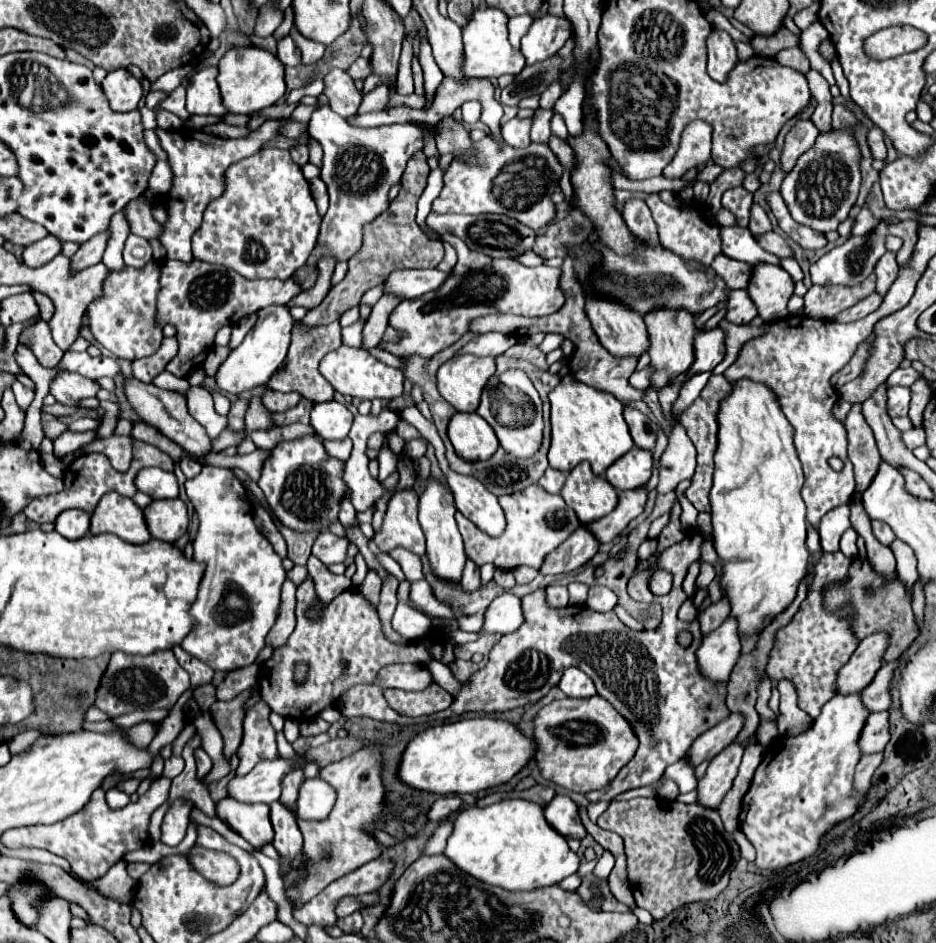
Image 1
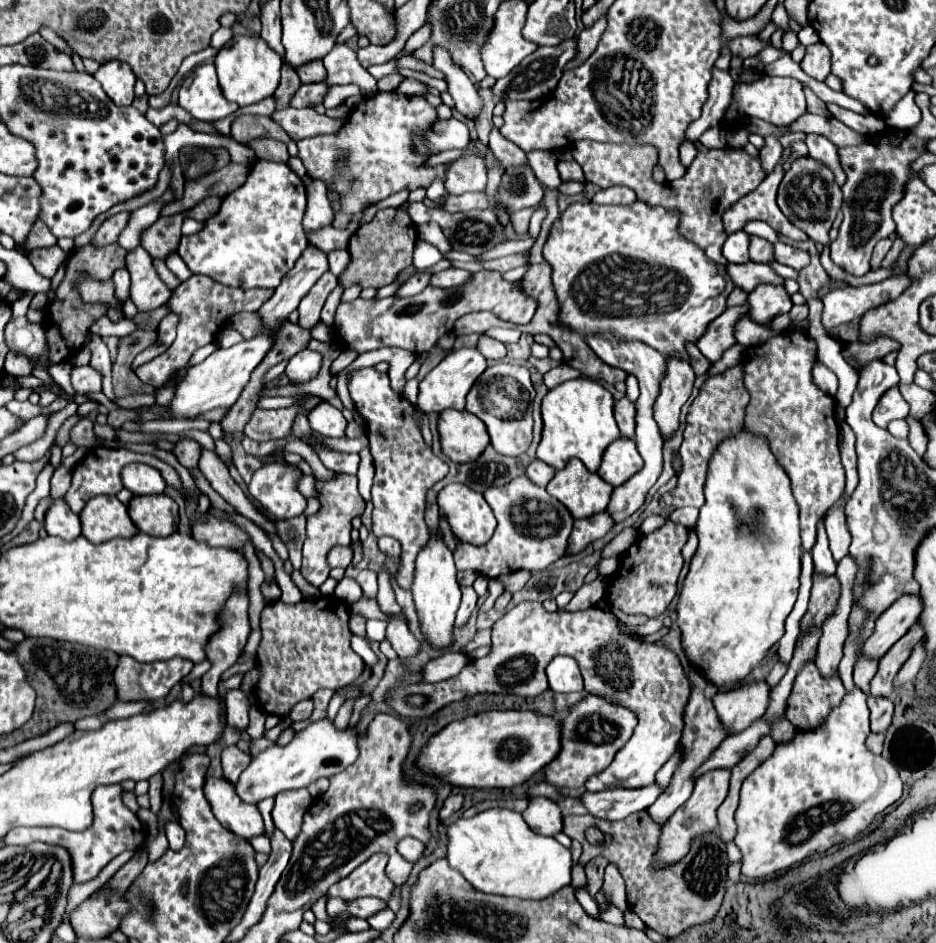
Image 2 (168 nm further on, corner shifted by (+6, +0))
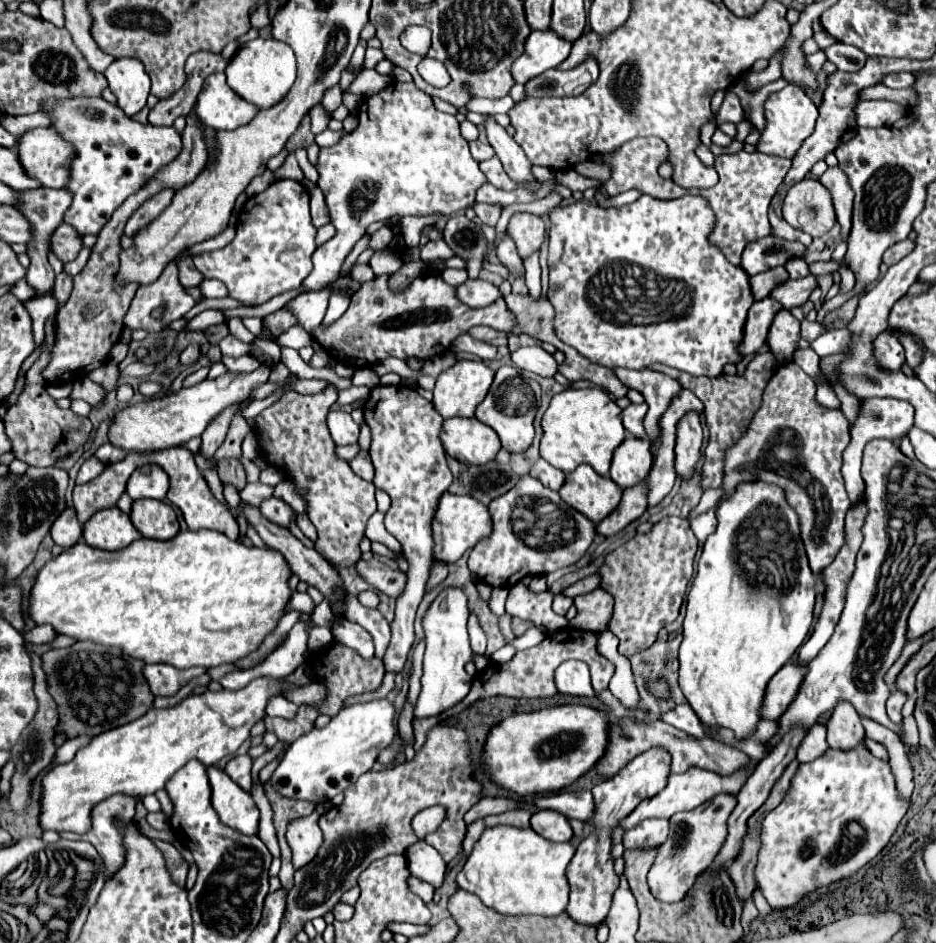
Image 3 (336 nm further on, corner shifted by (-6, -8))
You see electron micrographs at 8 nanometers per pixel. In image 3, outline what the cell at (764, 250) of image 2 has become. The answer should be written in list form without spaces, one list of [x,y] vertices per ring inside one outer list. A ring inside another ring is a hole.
[[[785,267],[767,269],[765,273],[759,273],[759,275],[751,277],[751,281],[749,281],[749,283],[751,283],[751,291],[753,291],[755,301],[765,299],[765,297],[771,293],[771,289],[773,289],[777,283],[785,281],[787,277],[789,277],[789,273],[787,273],[787,269],[785,269]]]

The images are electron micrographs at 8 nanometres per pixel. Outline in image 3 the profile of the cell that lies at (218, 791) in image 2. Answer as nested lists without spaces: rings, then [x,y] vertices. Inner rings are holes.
[[[209,767],[211,803],[219,819],[243,835],[257,835],[259,813],[253,797],[217,767]]]

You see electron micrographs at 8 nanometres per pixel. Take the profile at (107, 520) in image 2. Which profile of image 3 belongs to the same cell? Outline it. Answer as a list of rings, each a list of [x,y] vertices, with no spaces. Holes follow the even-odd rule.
[[[119,507],[101,509],[83,525],[85,543],[105,551],[117,551],[139,539],[139,531],[133,527],[127,513]]]

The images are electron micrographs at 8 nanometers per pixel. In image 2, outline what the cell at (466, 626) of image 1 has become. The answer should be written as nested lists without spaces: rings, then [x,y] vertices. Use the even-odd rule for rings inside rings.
[[[489,579],[489,595],[487,595],[487,599],[485,599],[485,603],[481,605],[481,613],[483,611],[489,611],[491,607],[493,607],[493,603],[495,603],[495,599],[501,595],[505,591],[505,587],[503,587],[503,583],[499,581],[499,579]]]

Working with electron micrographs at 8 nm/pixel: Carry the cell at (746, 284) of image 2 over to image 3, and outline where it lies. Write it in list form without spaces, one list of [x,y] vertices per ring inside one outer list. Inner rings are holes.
[[[813,275],[799,277],[799,279],[787,279],[773,287],[771,297],[777,299],[785,309],[793,309],[793,307],[801,307],[809,299],[815,287],[817,287],[817,281]]]

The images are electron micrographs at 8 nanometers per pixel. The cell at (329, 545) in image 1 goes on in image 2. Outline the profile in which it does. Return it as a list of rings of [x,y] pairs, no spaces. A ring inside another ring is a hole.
[[[333,547],[327,555],[327,561],[331,567],[347,569],[353,561],[353,551],[351,551],[351,547]]]

